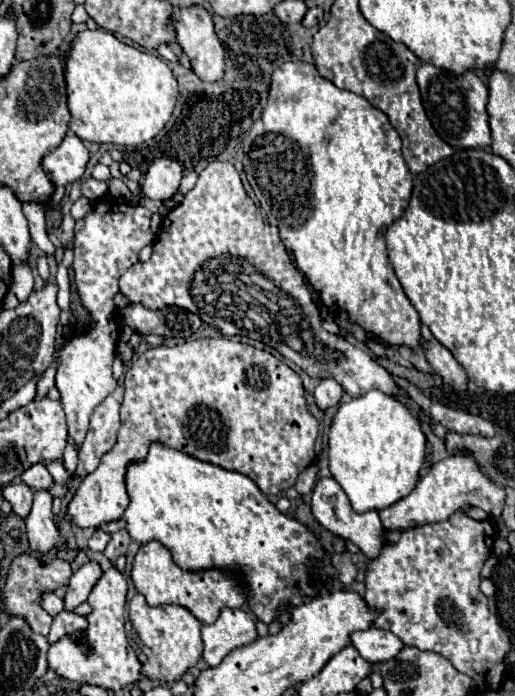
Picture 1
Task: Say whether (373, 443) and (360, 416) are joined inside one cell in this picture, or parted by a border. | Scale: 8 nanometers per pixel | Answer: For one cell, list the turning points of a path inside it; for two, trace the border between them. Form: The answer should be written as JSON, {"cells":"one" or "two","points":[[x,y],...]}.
{"cells":"one","points":[[375,440]]}

